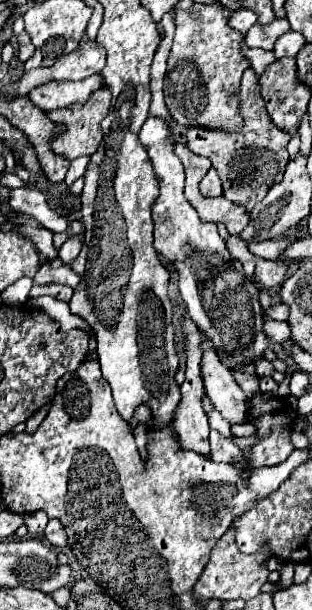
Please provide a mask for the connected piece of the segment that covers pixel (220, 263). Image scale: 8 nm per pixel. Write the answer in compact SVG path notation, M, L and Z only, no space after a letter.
M148 117L148 121L142 125L142 131L140 131L140 141L148 147L150 161L154 165L154 171L156 171L158 181L160 181L160 195L156 197L156 201L152 205L154 249L160 255L164 255L174 265L174 269L178 271L178 275L180 275L178 287L180 287L180 295L186 303L188 317L198 325L198 329L204 335L208 335L214 341L216 351L220 353L220 361L224 361L224 365L228 365L232 369L238 369L244 373L254 373L256 359L262 357L264 349L270 343L270 339L262 331L262 313L260 313L260 303L258 303L258 289L250 283L248 275L242 269L242 263L238 259L232 259L226 243L218 235L216 223L200 221L196 209L186 201L186 197L184 197L184 169L180 165L180 159L172 153L174 145L168 145L168 133L170 133L168 125L164 125L164 121L160 121L158 117Z

